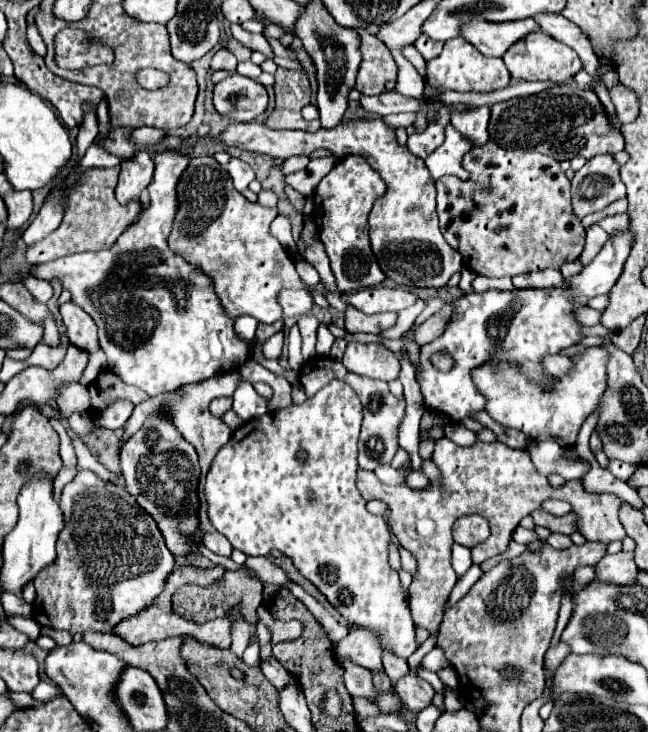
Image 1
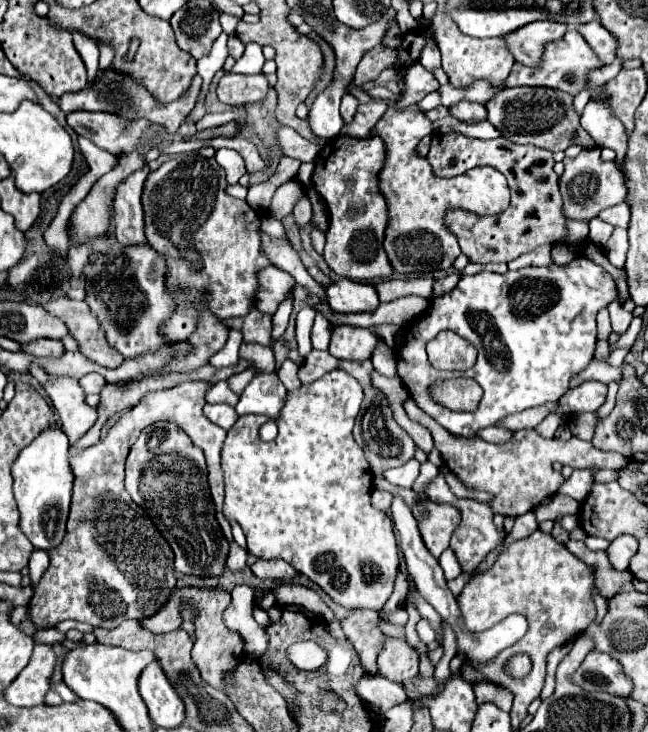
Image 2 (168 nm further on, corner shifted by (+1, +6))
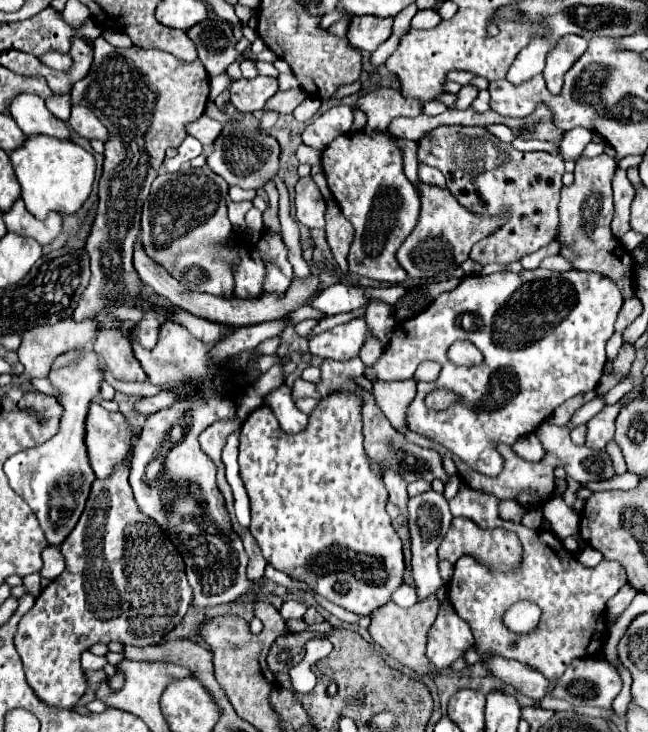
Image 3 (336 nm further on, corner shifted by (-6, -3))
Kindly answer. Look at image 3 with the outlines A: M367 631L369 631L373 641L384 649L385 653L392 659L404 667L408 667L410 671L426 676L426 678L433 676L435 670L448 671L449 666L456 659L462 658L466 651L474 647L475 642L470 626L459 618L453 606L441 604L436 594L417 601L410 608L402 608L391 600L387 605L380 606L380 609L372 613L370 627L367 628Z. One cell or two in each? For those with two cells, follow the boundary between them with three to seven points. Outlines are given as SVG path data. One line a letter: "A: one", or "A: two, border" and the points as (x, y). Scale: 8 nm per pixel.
A: two, border (441, 604), (426, 634), (425, 655), (435, 669)

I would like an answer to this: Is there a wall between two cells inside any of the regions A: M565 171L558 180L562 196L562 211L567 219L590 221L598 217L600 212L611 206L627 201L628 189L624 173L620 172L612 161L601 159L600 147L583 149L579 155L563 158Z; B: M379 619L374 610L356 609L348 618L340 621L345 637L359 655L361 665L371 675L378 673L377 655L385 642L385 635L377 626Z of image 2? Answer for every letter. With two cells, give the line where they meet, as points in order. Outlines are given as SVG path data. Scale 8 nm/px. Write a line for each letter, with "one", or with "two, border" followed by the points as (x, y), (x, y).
A: one
B: one

